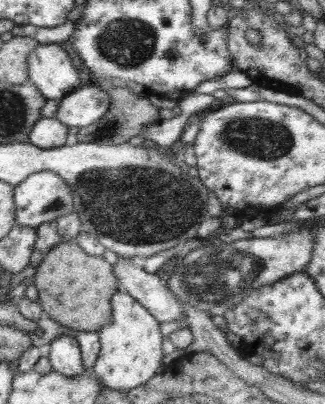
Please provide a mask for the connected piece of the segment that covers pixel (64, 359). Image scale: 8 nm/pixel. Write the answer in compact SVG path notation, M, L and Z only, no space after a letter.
M62 335L54 339L47 347L51 370L68 378L76 377L85 372L81 359L78 341L70 335Z

